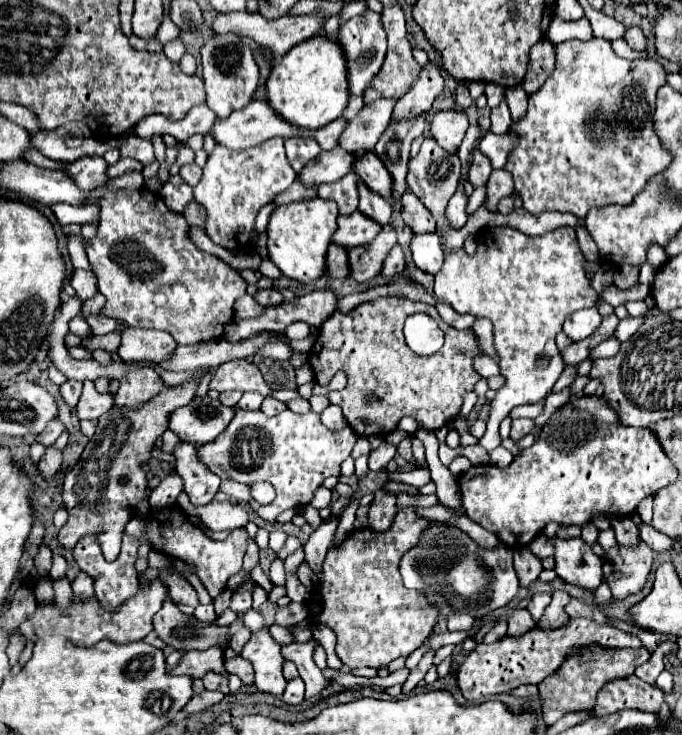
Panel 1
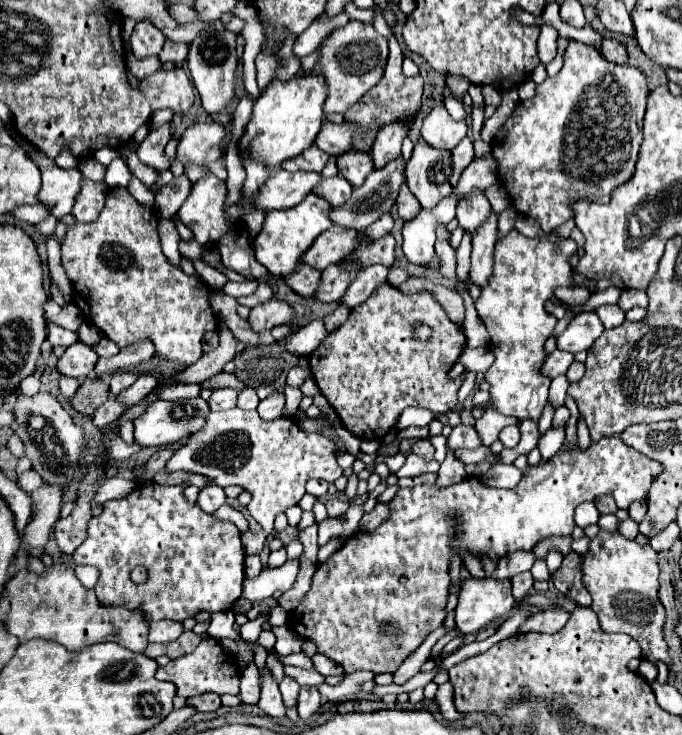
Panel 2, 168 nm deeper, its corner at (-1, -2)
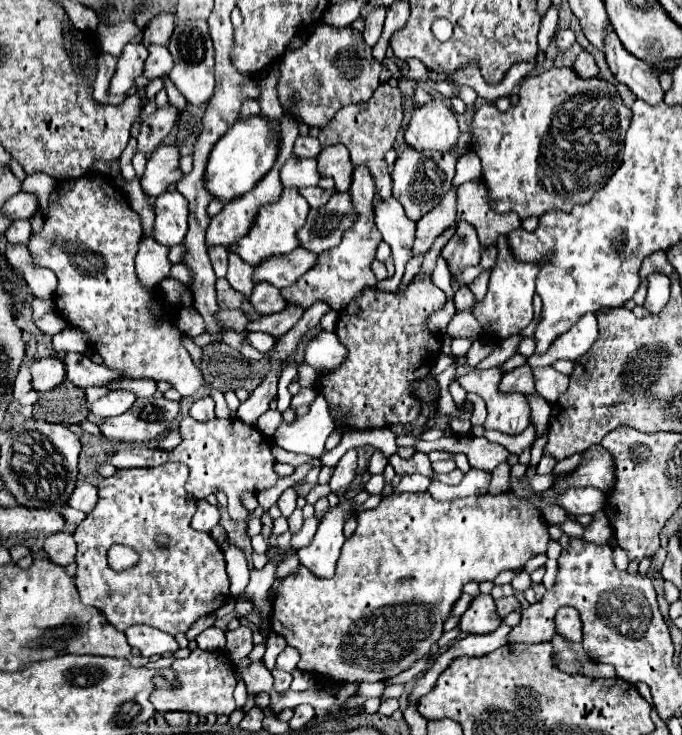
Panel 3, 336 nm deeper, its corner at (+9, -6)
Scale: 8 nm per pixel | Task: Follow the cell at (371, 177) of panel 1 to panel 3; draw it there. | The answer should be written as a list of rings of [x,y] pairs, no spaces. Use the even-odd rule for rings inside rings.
[[[343,144],[323,148],[317,156],[317,164],[319,164],[319,174],[321,176],[331,176],[335,180],[335,190],[337,192],[347,192],[349,190],[353,164],[351,164],[349,152]]]

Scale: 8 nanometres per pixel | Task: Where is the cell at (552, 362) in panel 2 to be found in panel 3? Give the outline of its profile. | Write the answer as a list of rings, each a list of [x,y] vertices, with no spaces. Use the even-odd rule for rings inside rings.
[[[523,364],[507,374],[503,374],[501,382],[499,382],[499,392],[521,392],[521,394],[529,394],[535,392],[535,384],[533,384],[533,374],[531,374],[531,366]]]

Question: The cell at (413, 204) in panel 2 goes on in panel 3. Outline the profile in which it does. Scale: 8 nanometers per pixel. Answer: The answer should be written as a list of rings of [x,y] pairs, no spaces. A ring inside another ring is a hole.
[[[381,84],[367,102],[341,108],[337,112],[337,116],[333,116],[333,120],[321,128],[319,142],[321,142],[321,146],[333,146],[337,142],[345,144],[351,154],[353,166],[369,168],[379,198],[389,198],[391,196],[391,176],[389,176],[389,168],[387,168],[383,156],[387,150],[391,150],[395,136],[401,128],[401,120],[403,120],[403,106],[401,106],[399,90],[391,88],[389,84]]]

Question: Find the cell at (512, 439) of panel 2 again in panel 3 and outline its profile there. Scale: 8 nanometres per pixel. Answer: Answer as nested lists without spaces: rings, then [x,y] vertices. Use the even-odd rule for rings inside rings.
[[[443,436],[435,442],[423,442],[419,440],[415,444],[415,448],[419,452],[431,452],[431,450],[441,450],[441,452],[449,452],[449,454],[465,454],[467,460],[469,460],[469,466],[475,468],[475,470],[485,470],[485,472],[491,472],[497,464],[505,462],[509,452],[507,448],[503,448],[501,444],[493,444],[489,440],[485,440],[483,436],[477,438],[477,436]]]

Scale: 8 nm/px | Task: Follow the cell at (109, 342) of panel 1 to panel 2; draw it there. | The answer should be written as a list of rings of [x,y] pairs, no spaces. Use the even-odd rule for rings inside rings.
[[[75,342],[59,358],[57,370],[71,378],[87,378],[93,372],[97,360],[99,360],[99,354],[89,344]]]

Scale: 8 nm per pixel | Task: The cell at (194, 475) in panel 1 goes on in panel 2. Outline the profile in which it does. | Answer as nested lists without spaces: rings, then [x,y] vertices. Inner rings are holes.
[[[205,488],[199,492],[199,500],[197,500],[199,508],[207,514],[213,514],[221,504],[225,504],[225,492],[223,488]]]

